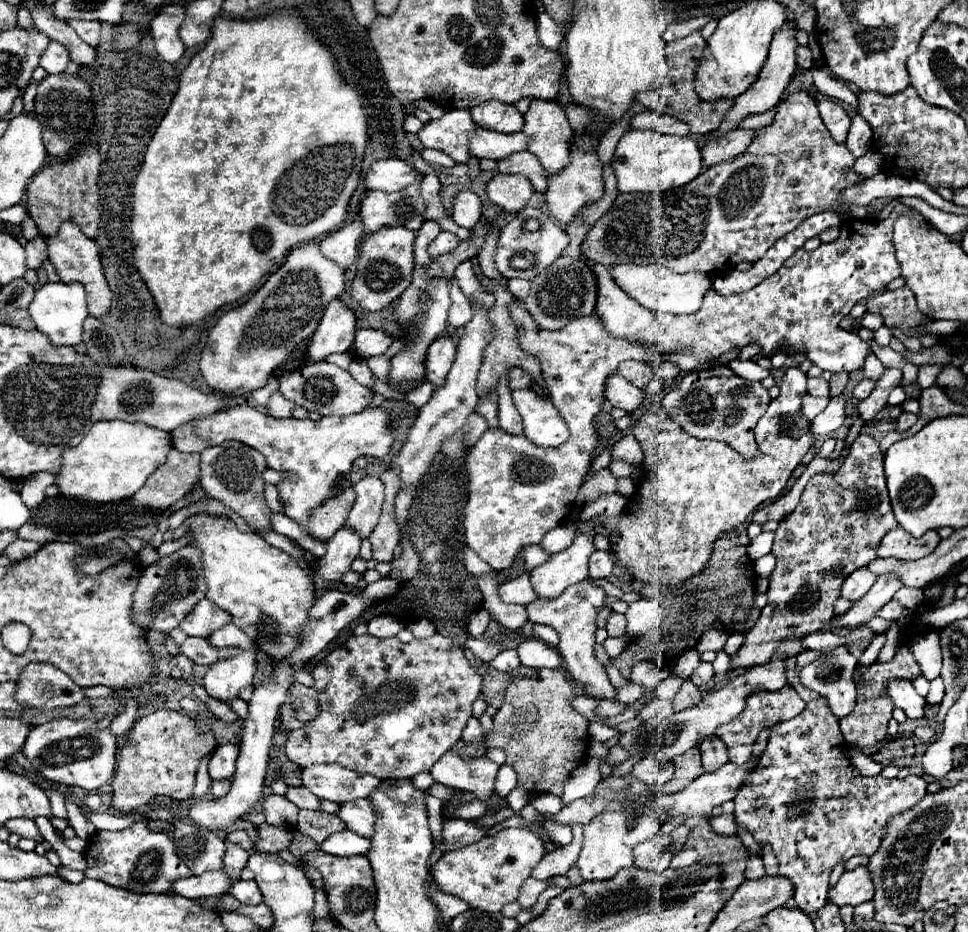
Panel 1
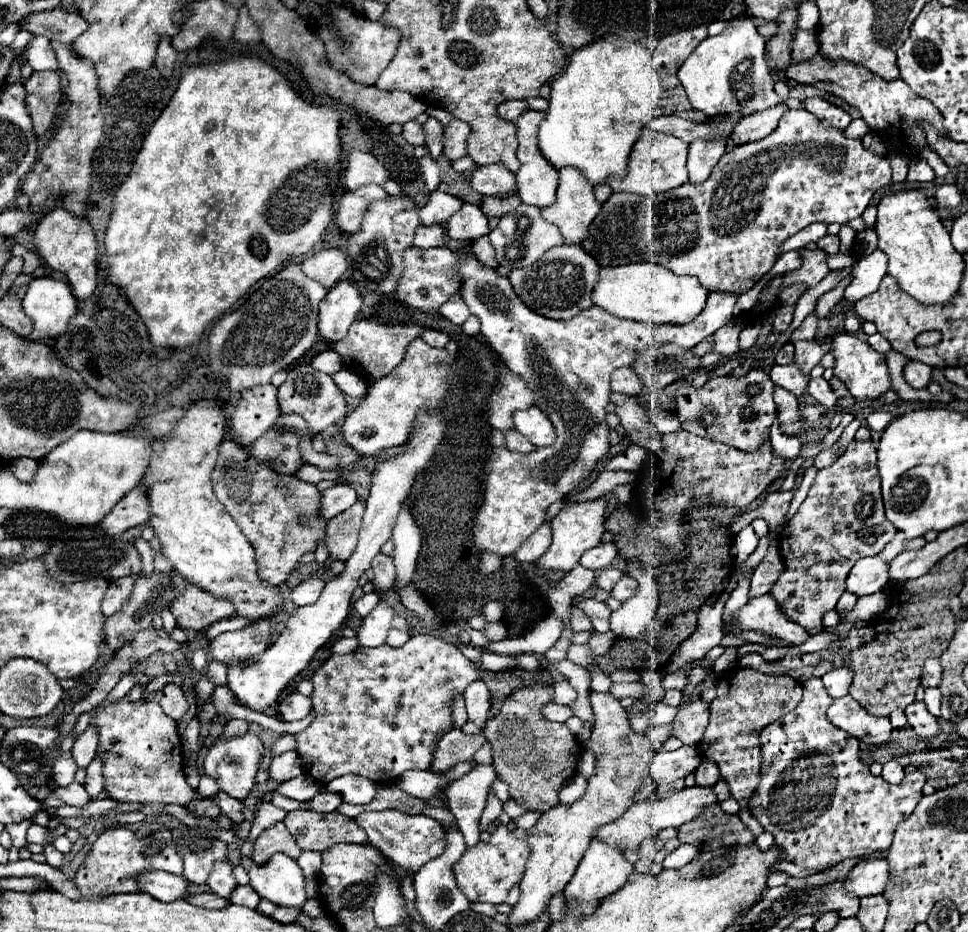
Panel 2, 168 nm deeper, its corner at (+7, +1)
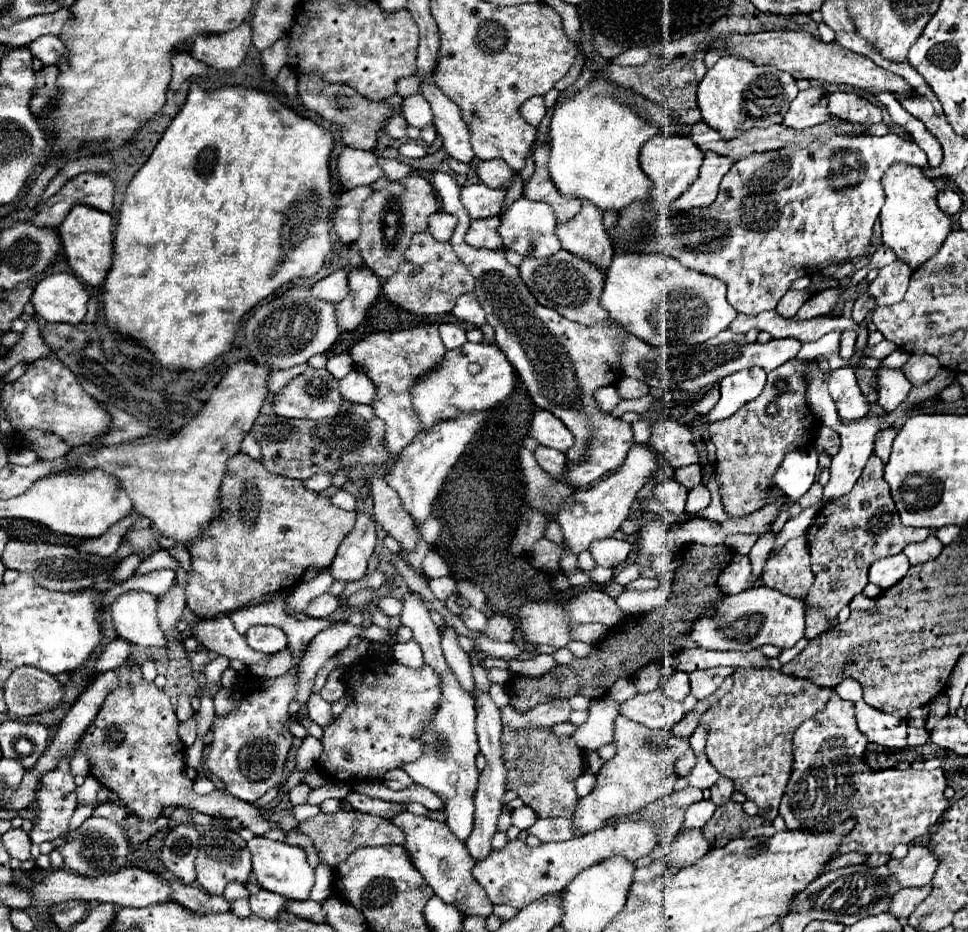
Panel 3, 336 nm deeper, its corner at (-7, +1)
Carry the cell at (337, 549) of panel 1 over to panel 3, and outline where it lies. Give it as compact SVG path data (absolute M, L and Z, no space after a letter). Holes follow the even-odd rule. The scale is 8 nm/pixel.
M322 594L320 598L314 598L310 602L310 606L306 608L306 616L310 618L326 618L330 614L334 614L338 608L338 600L330 594Z

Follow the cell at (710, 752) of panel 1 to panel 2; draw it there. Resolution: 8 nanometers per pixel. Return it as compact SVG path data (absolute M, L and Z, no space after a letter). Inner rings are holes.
M702 758L700 766L696 768L696 784L698 786L714 786L720 778L718 766L714 766L714 760Z

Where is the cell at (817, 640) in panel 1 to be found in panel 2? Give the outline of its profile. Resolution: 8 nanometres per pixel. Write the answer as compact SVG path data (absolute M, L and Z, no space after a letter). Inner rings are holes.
M770 594L748 600L748 604L738 610L738 620L744 630L758 630L762 634L782 638L790 644L804 644L810 636L796 622L784 620L778 602Z

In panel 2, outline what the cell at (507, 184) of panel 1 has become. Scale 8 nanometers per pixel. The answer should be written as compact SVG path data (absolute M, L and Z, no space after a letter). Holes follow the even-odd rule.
M490 164L490 166L478 166L472 174L472 188L484 196L512 196L518 192L516 174L510 172L502 164Z

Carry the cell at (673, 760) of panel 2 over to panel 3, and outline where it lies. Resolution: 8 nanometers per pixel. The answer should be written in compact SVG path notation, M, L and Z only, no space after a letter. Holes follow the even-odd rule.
M698 756L692 774L686 776L684 780L690 786L696 786L700 790L706 790L706 788L712 788L718 782L718 778L720 778L720 774L714 770L714 766L708 762L708 758L706 756Z

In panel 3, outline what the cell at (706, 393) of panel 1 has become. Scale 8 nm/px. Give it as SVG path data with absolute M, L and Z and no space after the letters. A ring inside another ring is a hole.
M798 358L788 360L786 364L782 364L780 368L772 370L768 374L768 382L758 398L744 404L730 418L710 424L712 444L716 446L716 454L718 454L716 474L718 474L720 502L722 502L724 512L730 518L746 518L748 514L768 506L768 502L764 502L764 500L776 488L776 484L772 482L772 476L778 472L784 456L792 450L802 450L802 448L810 446L810 442L814 442L818 428L820 428L820 422L816 422L816 416L806 402L806 378L804 378L806 368L808 368L806 360L798 360Z

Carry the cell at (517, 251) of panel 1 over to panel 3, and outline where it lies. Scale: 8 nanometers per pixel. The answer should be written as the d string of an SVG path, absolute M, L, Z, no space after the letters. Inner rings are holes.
M518 198L502 214L498 234L504 240L504 248L514 250L522 256L548 258L560 250L560 242L556 238L556 216L552 214L552 208L546 202L534 202L528 198Z

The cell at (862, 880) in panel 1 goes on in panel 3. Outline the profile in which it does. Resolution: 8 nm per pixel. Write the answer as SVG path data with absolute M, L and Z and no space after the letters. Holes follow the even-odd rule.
M910 844L908 854L902 860L892 858L888 868L896 874L902 886L924 886L932 880L940 860L924 844Z

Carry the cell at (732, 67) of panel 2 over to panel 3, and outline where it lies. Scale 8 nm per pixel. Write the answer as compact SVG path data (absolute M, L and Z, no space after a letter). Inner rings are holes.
M722 56L698 84L698 108L702 120L720 132L722 140L732 140L750 128L780 124L790 102L796 98L796 80L772 66L752 66L732 56Z

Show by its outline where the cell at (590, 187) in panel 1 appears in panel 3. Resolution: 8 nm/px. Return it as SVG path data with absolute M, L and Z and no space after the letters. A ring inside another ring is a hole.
M582 202L582 210L572 222L556 228L556 236L564 250L594 264L600 270L608 270L614 246L602 224L602 214L590 202Z

